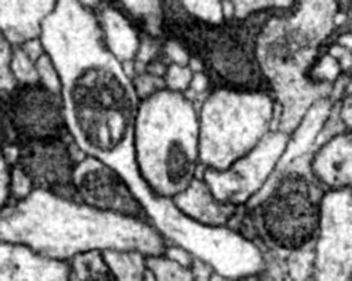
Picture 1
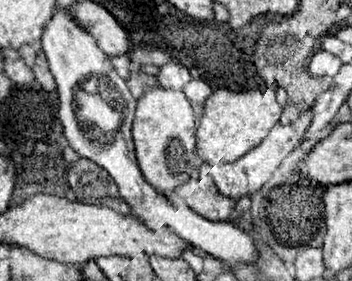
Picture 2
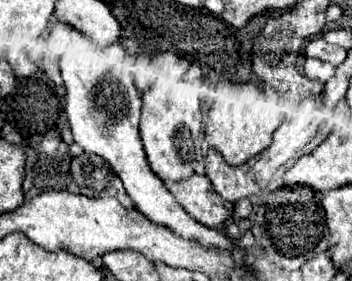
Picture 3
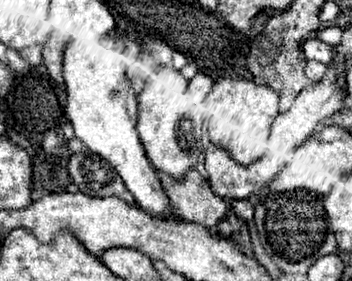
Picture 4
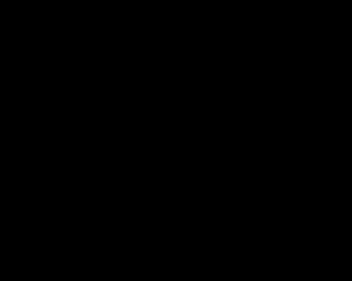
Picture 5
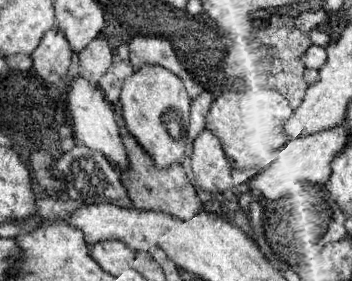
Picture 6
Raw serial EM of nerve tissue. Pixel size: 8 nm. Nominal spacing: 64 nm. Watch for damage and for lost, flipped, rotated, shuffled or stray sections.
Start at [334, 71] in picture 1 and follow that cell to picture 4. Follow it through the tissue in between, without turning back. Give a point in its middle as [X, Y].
[315, 70]

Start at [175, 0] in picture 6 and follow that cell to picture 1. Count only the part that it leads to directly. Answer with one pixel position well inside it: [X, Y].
[200, 0]

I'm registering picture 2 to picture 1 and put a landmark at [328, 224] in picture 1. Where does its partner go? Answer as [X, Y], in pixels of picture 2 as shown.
[331, 220]

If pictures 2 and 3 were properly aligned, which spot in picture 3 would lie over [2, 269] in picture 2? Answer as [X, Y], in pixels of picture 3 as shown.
[9, 266]

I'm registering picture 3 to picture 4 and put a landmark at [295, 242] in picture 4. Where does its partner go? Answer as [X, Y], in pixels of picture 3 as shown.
[294, 240]

